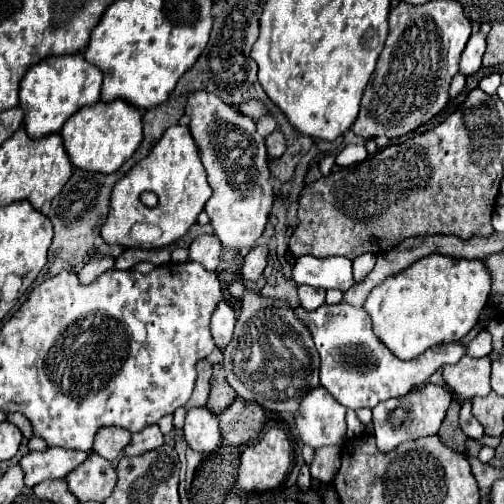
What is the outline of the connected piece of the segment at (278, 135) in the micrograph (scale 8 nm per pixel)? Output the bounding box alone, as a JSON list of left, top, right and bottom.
[265,129,285,161]

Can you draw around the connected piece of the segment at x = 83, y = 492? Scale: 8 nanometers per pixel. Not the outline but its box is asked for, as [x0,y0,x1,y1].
[65,453,115,503]

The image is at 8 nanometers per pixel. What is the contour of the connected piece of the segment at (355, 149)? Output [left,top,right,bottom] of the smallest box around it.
[337,145,367,167]

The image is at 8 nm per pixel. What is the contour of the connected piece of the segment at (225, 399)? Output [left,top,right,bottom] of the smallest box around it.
[207,363,237,415]

